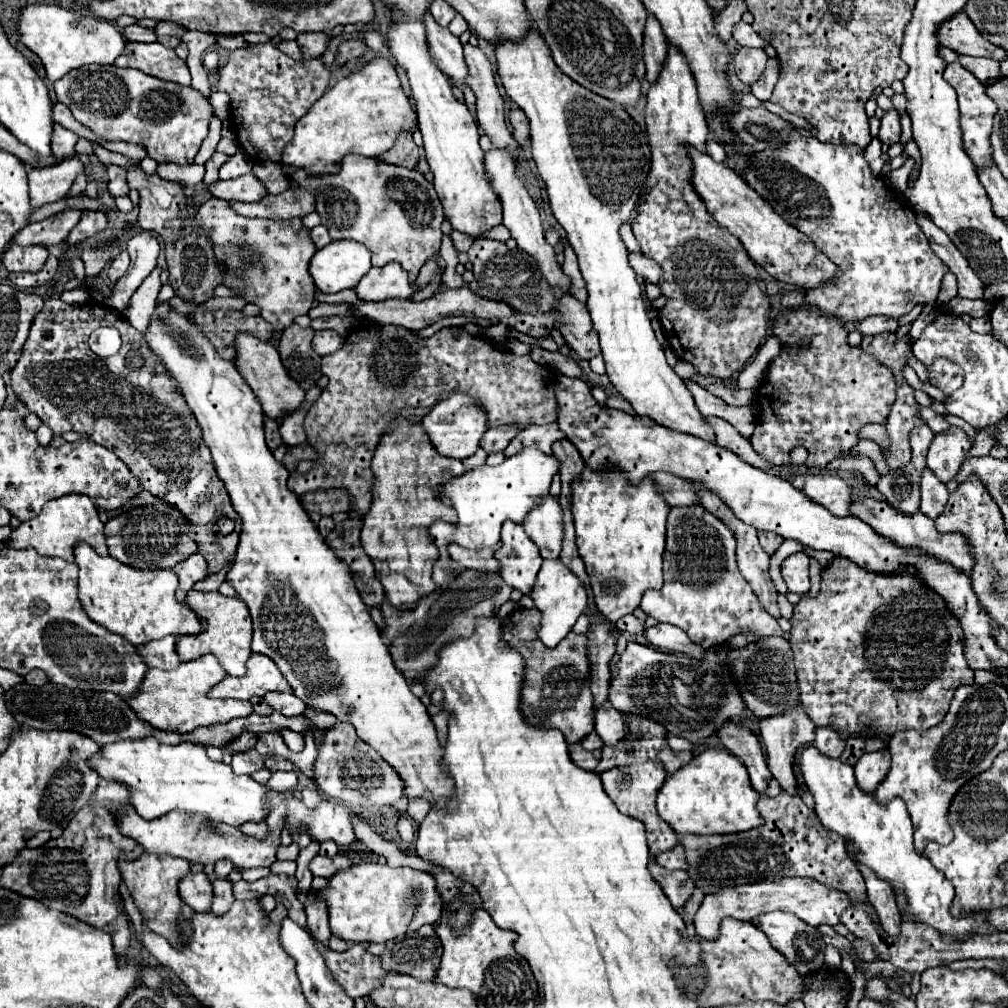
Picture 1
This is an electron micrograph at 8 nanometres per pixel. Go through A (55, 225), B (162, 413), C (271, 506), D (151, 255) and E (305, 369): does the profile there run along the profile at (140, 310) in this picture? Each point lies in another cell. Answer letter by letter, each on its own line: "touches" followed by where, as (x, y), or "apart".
A: apart
B: touches (131, 324)
C: touches (150, 316)
D: touches (137, 288)
E: apart

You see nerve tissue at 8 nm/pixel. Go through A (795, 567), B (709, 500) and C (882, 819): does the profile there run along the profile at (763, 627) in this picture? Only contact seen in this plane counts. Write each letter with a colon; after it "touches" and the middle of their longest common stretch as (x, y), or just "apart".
A: apart
B: touches (736, 559)
C: apart

